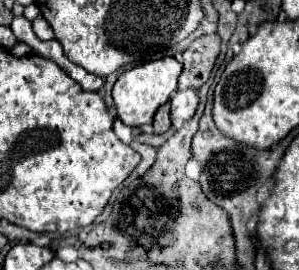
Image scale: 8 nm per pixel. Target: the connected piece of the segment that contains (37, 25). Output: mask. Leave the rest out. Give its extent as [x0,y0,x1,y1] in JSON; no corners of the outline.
[33,16,55,40]

